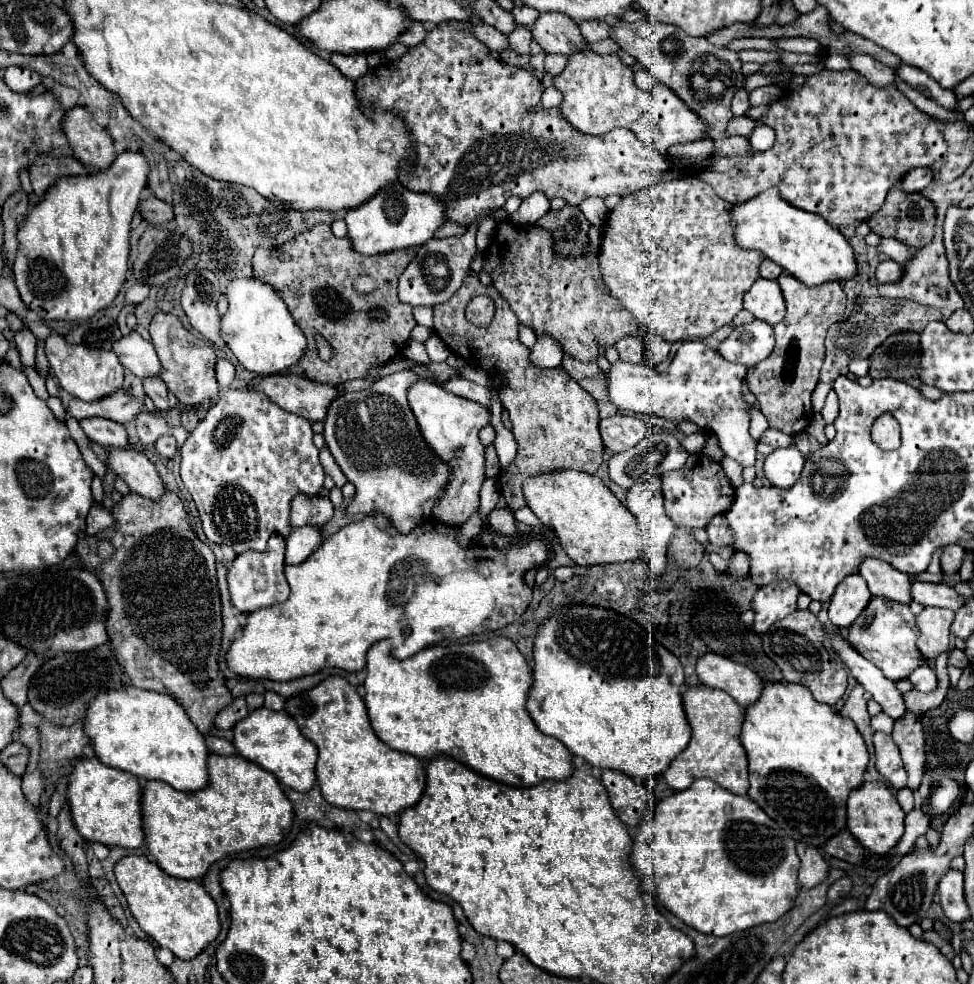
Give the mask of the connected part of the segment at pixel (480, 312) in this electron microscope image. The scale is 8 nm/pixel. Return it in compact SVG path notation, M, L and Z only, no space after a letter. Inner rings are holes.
M474 297L466 309L466 319L476 327L488 327L494 319L494 301L490 297Z

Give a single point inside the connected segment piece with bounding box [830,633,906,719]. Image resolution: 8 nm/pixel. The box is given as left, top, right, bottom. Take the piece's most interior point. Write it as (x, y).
(883, 690)

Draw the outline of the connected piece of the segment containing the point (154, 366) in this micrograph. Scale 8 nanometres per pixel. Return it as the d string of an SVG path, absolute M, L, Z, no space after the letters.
M130 333L112 345L124 369L132 371L136 377L150 377L160 373L160 361L156 357L154 345L142 339L138 333Z

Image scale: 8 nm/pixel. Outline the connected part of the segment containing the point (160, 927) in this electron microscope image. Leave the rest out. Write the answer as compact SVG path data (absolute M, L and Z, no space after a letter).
M144 855L122 857L116 863L114 873L140 929L150 935L160 947L170 949L176 957L192 959L218 937L218 909L200 881L170 877Z

